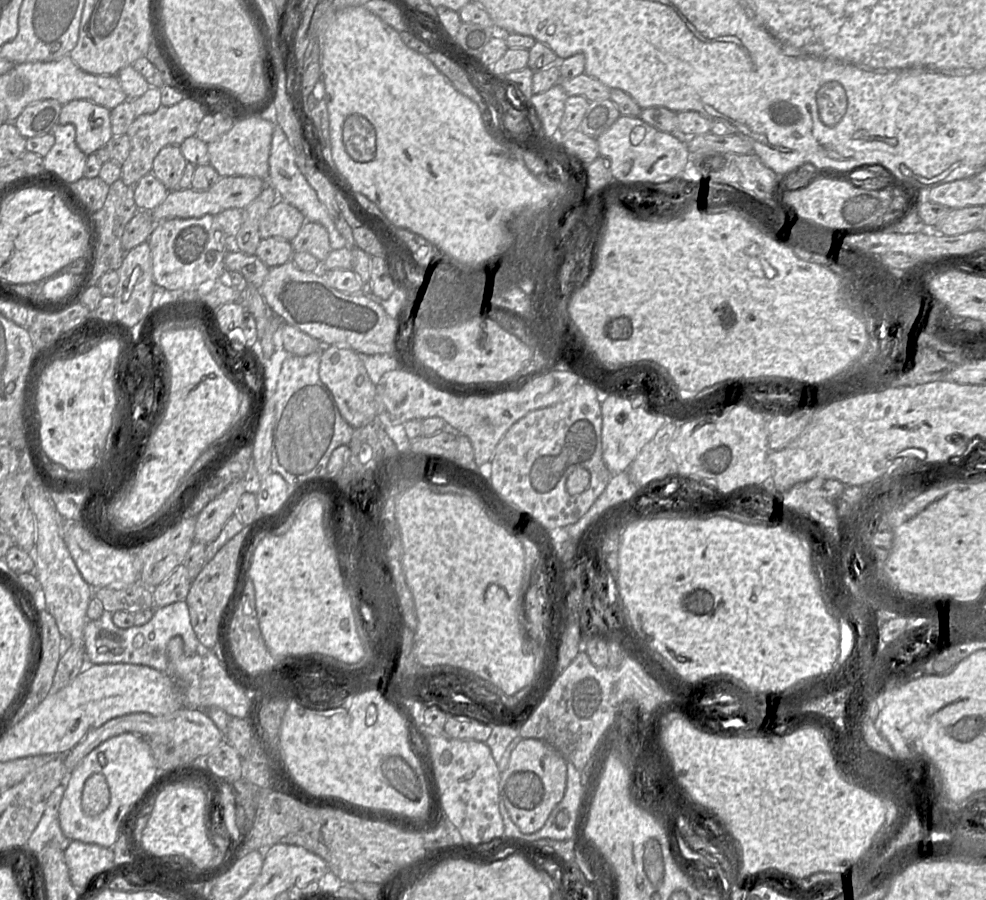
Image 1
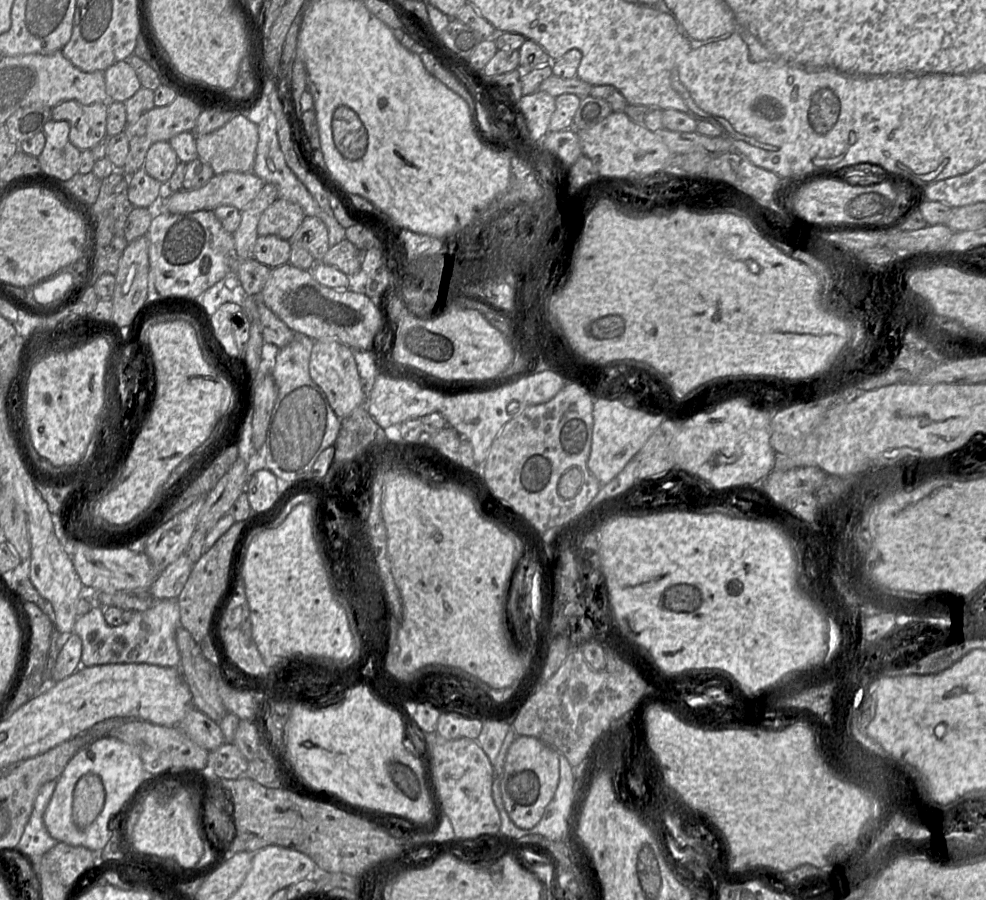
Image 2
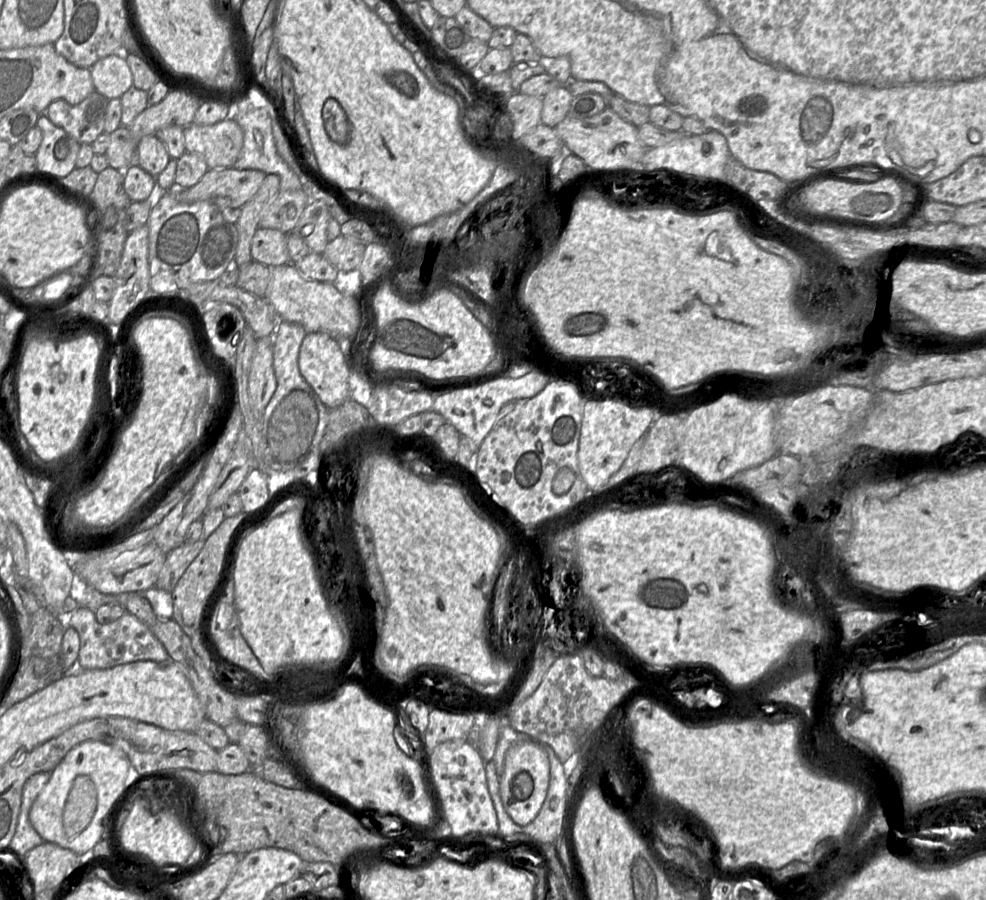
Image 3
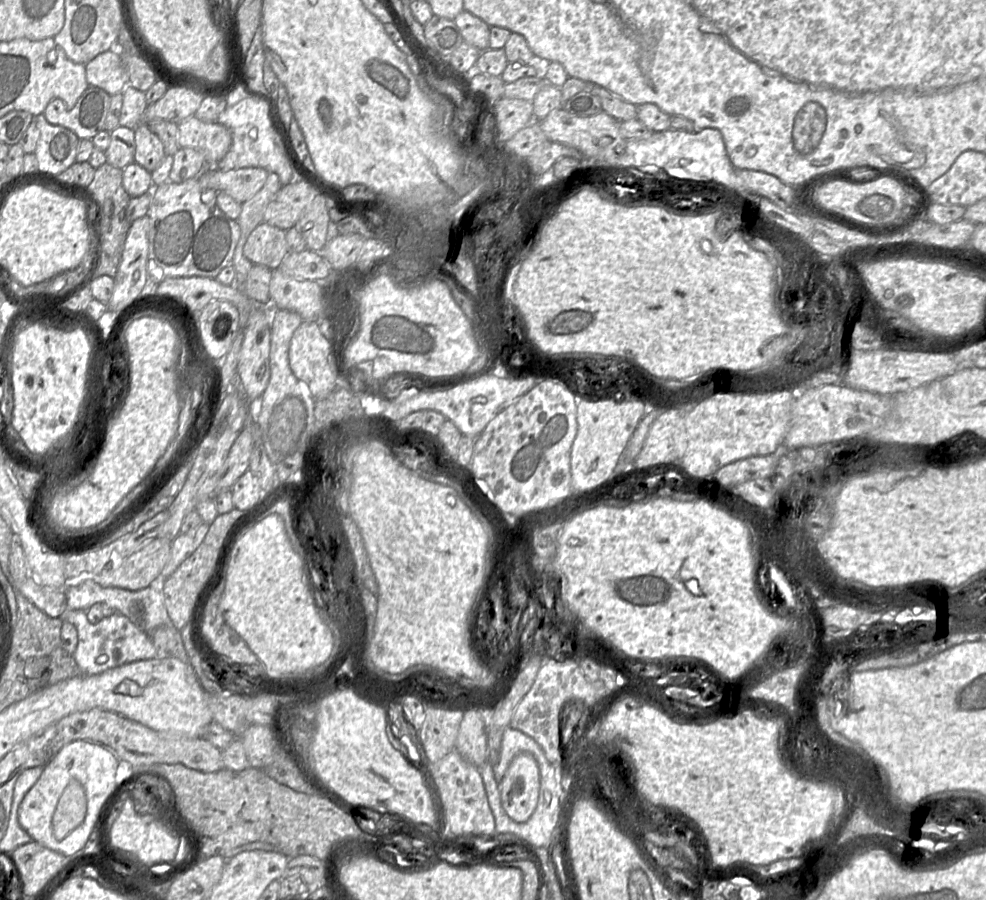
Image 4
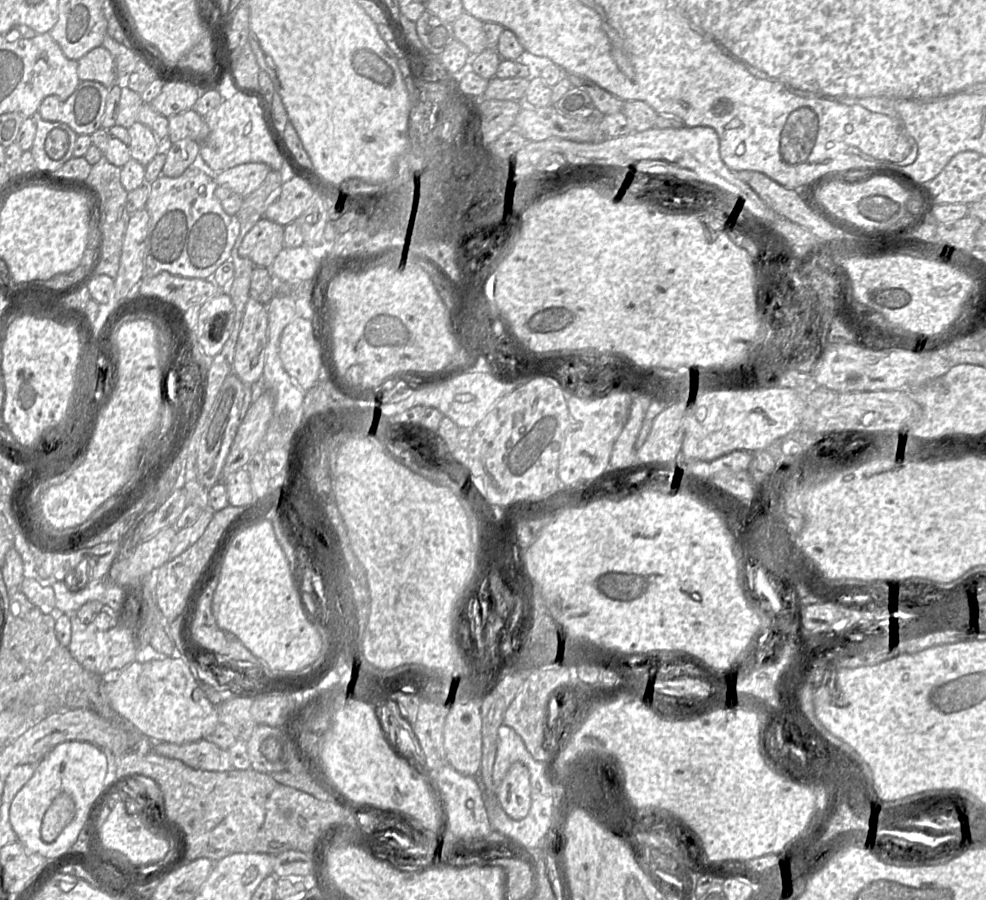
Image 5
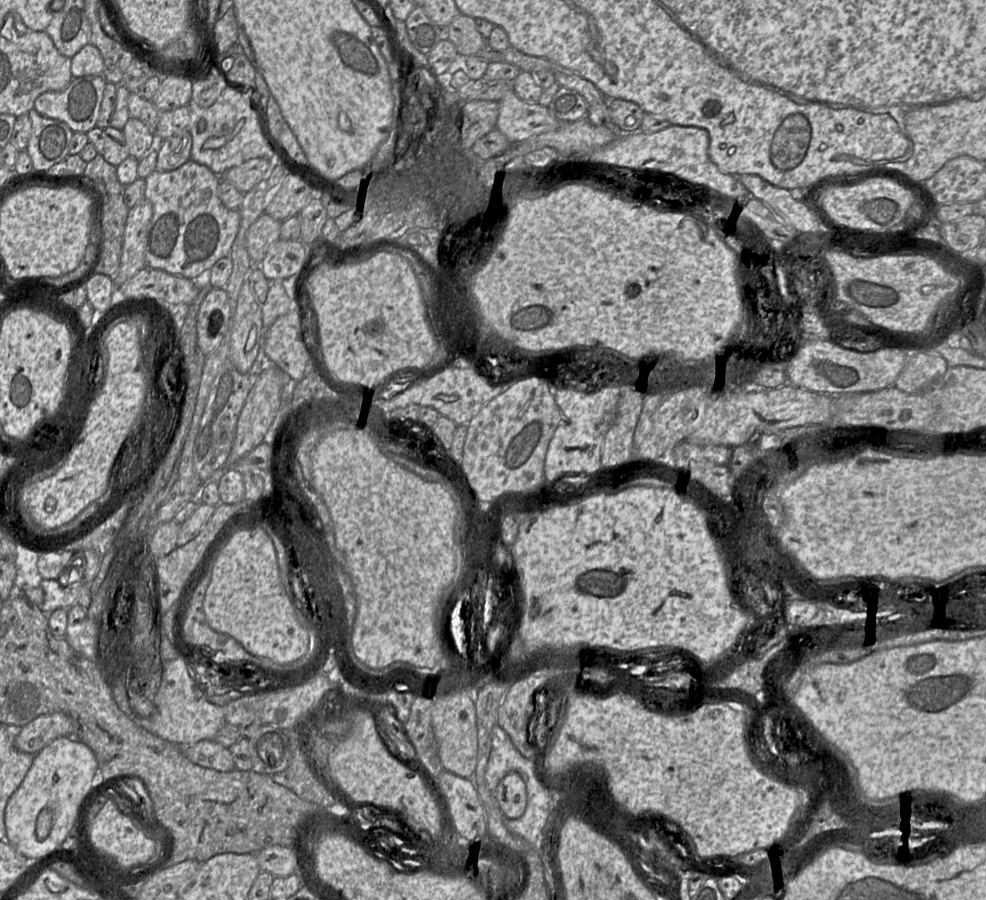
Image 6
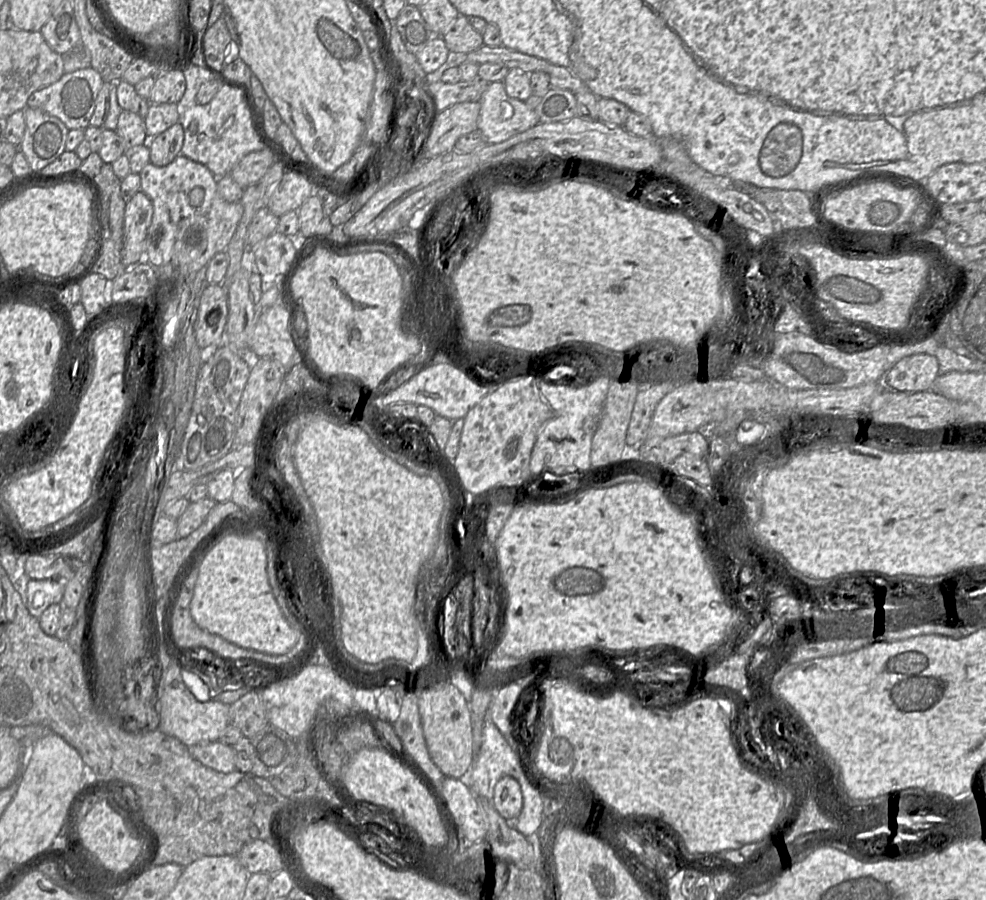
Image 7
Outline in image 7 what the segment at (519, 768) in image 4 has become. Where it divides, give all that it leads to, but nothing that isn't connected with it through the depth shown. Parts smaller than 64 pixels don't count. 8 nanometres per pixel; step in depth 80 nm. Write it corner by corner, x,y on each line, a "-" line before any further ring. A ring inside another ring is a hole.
504,776
494,787
493,804
498,813
507,821
515,820
523,806
520,784
511,776

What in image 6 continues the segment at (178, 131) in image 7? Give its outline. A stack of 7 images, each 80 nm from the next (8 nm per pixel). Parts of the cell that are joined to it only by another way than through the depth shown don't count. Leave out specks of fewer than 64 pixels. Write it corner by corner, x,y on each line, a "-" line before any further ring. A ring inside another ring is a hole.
189,130
164,139
158,151
155,170
172,171
179,168
190,160
191,147
192,136

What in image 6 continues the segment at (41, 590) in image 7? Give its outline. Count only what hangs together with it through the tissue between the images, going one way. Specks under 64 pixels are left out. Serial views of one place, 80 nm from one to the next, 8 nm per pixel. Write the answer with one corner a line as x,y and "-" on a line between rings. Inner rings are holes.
62,573
58,579
43,579
40,587
44,591
44,601
40,608
47,615
56,609
69,609
78,604
81,582
67,580

